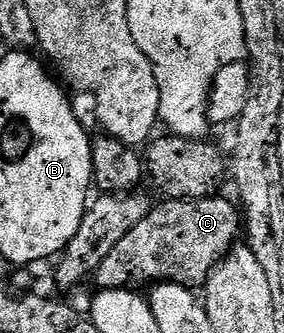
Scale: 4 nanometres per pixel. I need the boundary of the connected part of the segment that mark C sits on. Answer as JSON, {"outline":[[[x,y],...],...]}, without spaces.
{"outline":[[[222,197],[162,200],[159,206],[157,203],[148,216],[144,216],[144,220],[116,244],[104,260],[100,260],[100,268],[96,268],[92,275],[95,287],[98,290],[125,290],[142,288],[138,286],[159,280],[187,288],[197,287],[197,282],[198,285],[205,283],[210,271],[239,241],[244,226],[239,207]]]}

